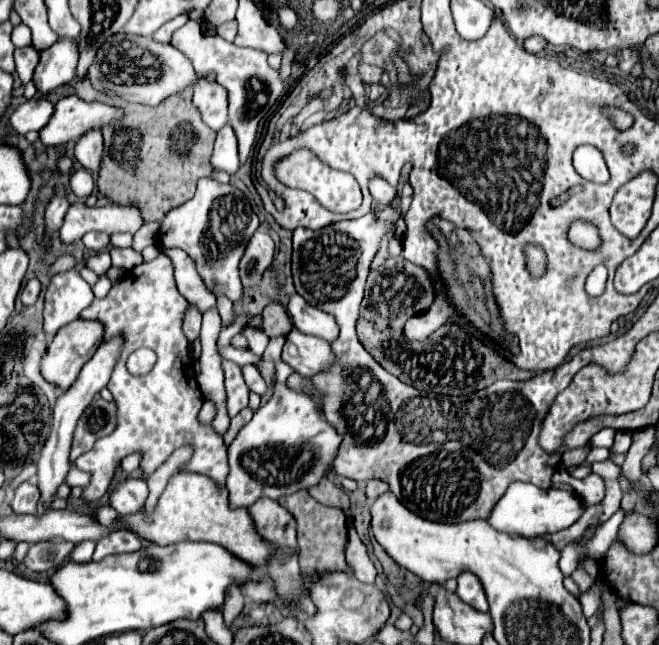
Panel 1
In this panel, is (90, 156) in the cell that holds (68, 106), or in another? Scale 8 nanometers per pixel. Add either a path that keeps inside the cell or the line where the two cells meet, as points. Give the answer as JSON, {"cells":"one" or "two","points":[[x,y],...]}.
{"cells":"two","points":[[73,144],[76,141],[79,141],[80,137],[83,137],[86,133],[92,132],[93,130],[103,132]]}

